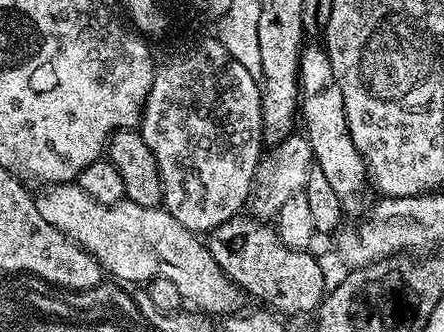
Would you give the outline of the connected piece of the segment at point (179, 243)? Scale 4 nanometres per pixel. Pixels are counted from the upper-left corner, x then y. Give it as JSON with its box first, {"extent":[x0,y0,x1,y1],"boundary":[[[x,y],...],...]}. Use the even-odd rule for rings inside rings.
{"extent":[34,184,244,316],"boundary":[[[50,184],[39,190],[42,191],[37,191],[34,203],[40,216],[44,216],[44,220],[48,220],[48,224],[52,224],[52,228],[60,228],[60,232],[68,235],[76,245],[83,246],[101,264],[103,271],[111,279],[122,284],[131,284],[130,282],[145,284],[154,278],[172,280],[172,284],[176,284],[176,288],[180,288],[180,296],[183,300],[189,305],[191,302],[194,305],[191,307],[210,316],[215,316],[214,314],[226,316],[241,307],[238,305],[241,304],[242,298],[244,299],[243,291],[238,289],[231,278],[226,277],[220,264],[216,264],[205,241],[199,235],[184,228],[161,205],[141,206],[125,200],[111,206],[100,204],[96,200],[92,200],[92,196],[88,196],[88,192],[84,192],[84,188],[80,188],[77,184]]]}

